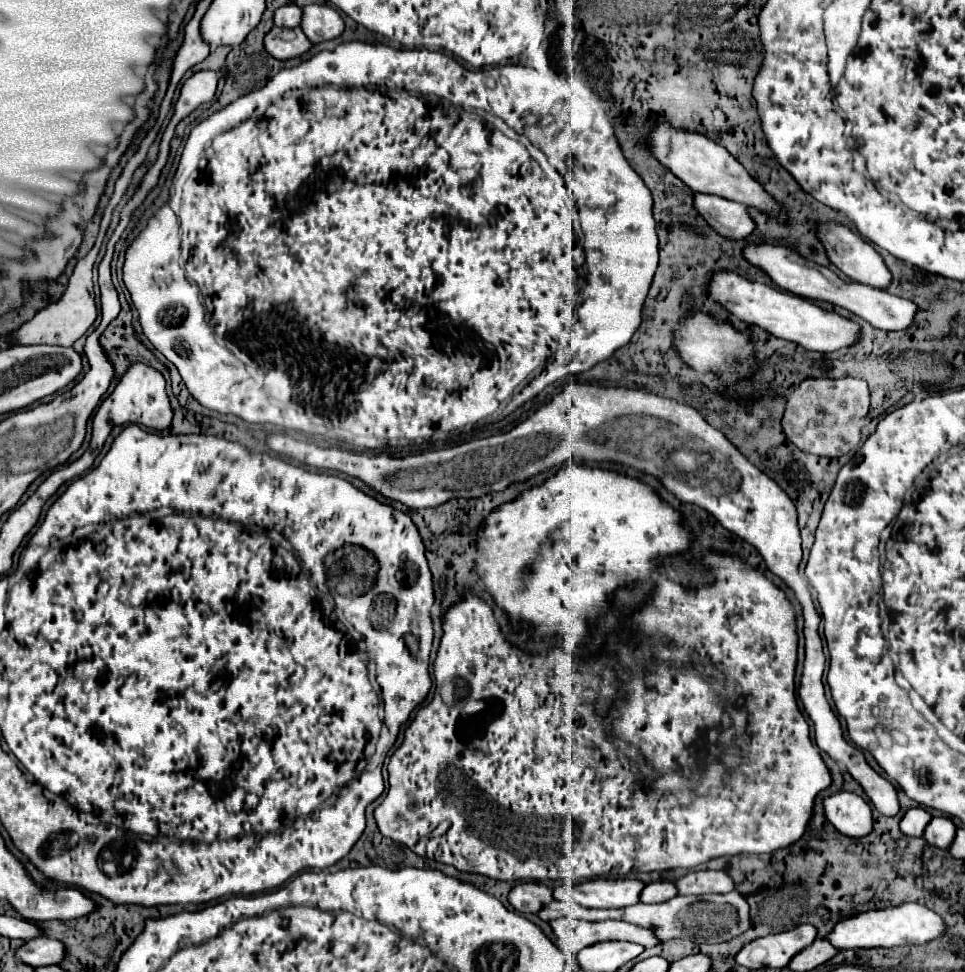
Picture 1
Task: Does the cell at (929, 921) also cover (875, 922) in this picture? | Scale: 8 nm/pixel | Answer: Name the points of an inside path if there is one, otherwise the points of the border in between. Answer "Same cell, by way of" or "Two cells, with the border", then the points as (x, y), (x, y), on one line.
Same cell, by way of (902, 920)

